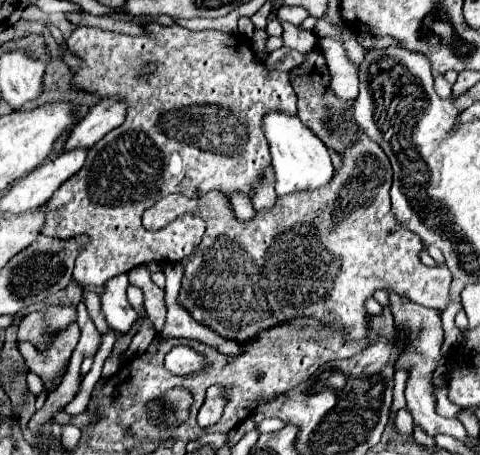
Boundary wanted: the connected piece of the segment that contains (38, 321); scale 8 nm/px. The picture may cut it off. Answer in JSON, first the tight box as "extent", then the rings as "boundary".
{"extent":[17,304,77,352],"boundary":[[[51,304],[21,318],[17,340],[31,342],[37,352],[51,348],[61,330],[77,320],[77,310],[71,304]]]}

